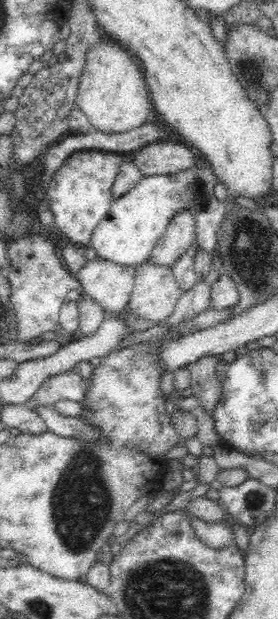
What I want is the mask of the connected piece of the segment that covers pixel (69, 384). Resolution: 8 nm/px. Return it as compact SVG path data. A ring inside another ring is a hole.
M73 370L53 375L47 379L25 402L25 407L35 411L41 406L54 406L58 401L65 399L87 404L84 393L85 379Z

